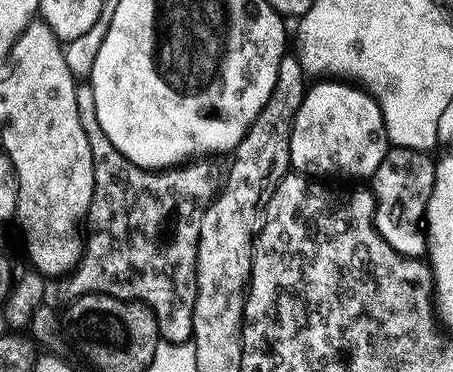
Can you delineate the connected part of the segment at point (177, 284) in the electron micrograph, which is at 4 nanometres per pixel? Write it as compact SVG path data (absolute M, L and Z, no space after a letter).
M76 83L75 93L77 94L77 114L81 114L81 127L85 129L85 134L89 138L89 150L93 150L93 162L95 163L95 185L93 186L93 198L91 205L87 211L85 228L92 232L92 236L86 237L83 246L83 257L71 273L62 277L58 281L59 284L54 285L53 292L63 299L63 302L76 300L79 296L85 296L89 292L97 294L105 294L112 296L118 300L129 300L137 304L142 304L152 316L155 317L156 324L159 325L159 334L164 341L169 343L185 344L190 341L191 331L193 330L193 302L197 298L197 282L195 281L195 263L197 262L197 242L199 241L199 231L201 230L201 218L203 212L211 205L215 199L220 187L220 177L215 177L215 168L203 158L195 158L190 162L184 162L178 166L164 168L162 170L152 170L150 168L142 168L133 162L129 162L129 158L125 158L125 154L121 154L121 150L117 150L117 146L113 146L113 142L109 142L109 138L105 134L105 130L101 130L101 122L97 122L97 102L93 102L93 90L90 83Z

